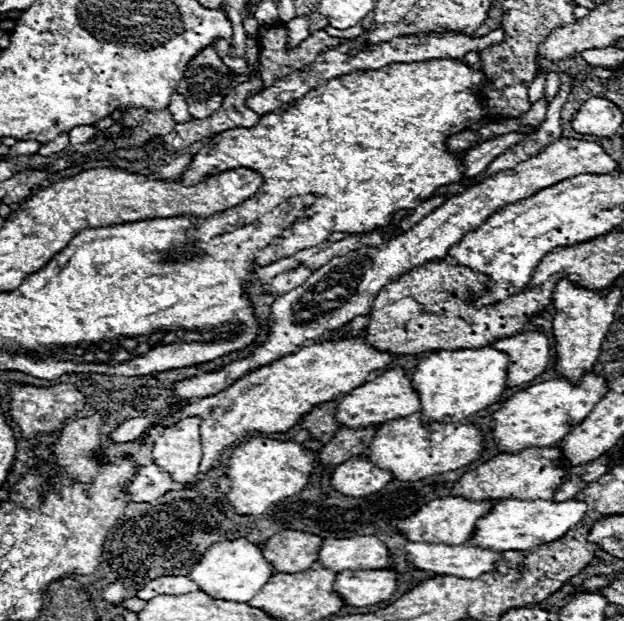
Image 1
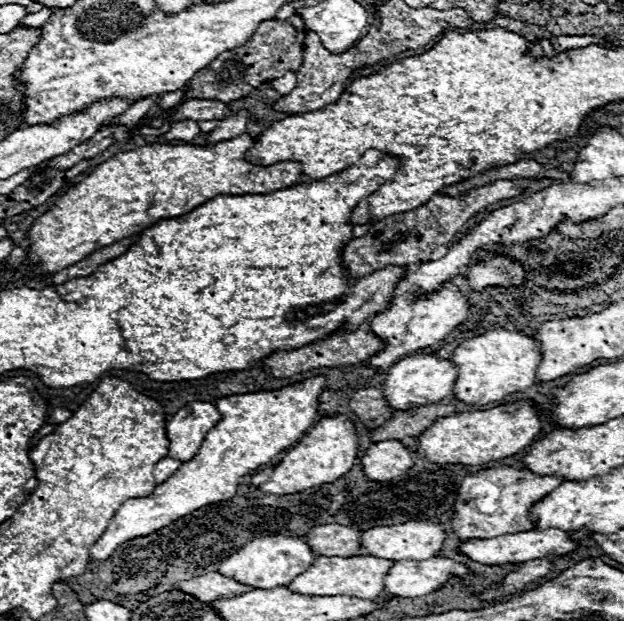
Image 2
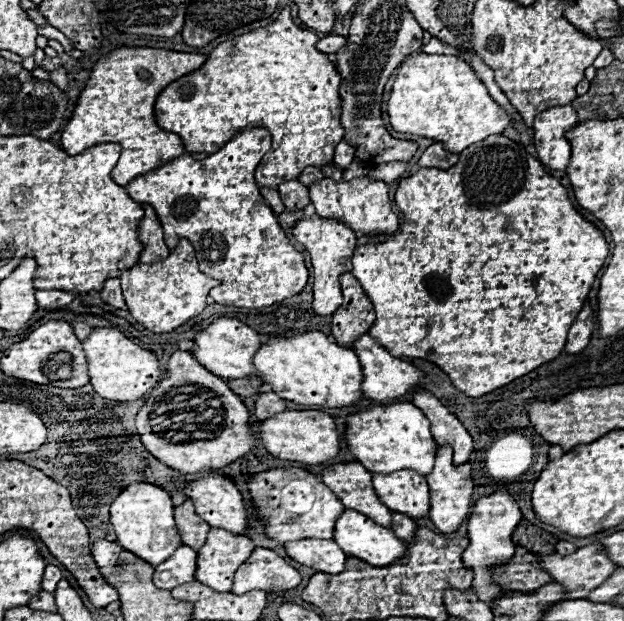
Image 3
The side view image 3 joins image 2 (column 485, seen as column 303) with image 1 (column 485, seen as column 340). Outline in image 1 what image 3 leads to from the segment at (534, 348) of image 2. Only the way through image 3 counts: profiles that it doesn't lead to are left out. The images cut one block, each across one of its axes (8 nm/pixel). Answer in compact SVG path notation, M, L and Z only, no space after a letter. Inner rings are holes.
M492 346L438 350L422 358L410 376L416 394L420 400L424 400L424 408L420 408L422 422L460 422L498 402L496 398L500 398L500 394L506 390L506 370L508 356Z

